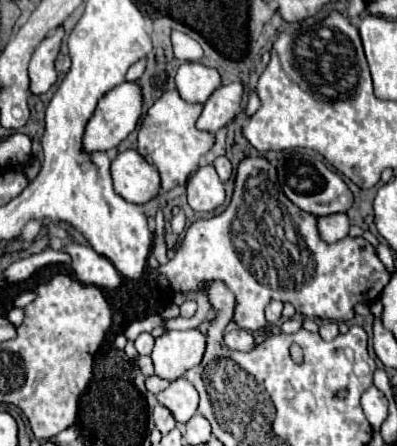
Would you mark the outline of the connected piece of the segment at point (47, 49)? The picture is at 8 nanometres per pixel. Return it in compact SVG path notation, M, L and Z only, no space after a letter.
M58 25L52 29L42 43L36 47L32 59L30 59L30 91L32 93L46 93L56 83L56 69L54 61L60 53L60 45L64 39L64 25Z

